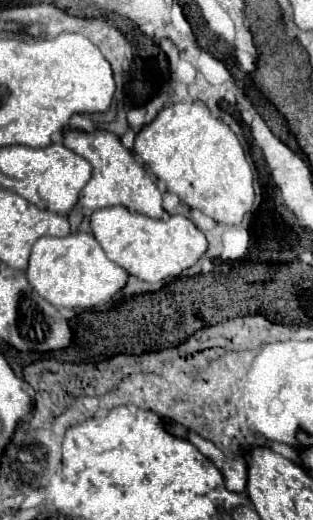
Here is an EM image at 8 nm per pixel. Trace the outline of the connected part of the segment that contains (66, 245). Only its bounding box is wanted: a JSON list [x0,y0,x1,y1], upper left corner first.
[27,232,127,310]

